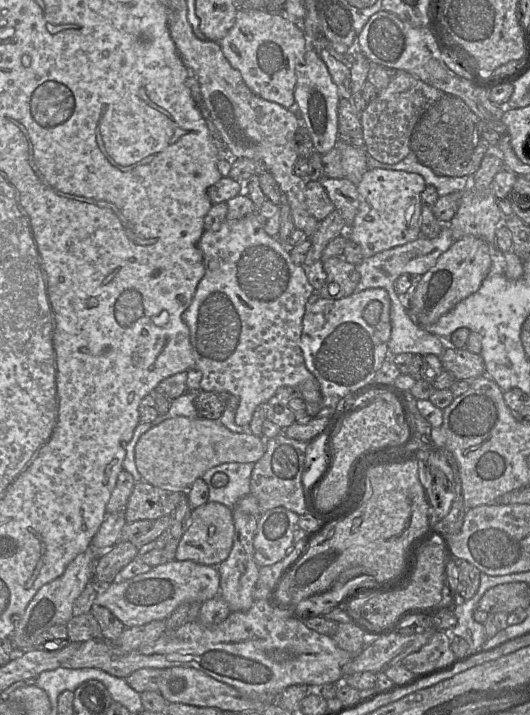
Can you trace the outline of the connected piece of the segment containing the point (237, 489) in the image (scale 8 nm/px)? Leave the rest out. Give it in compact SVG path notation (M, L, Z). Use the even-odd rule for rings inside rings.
M230 462L208 469L201 478L209 488L209 501L233 508L237 501L250 494L250 480L255 463ZM216 473L228 476L228 483L223 487L214 487L212 478Z

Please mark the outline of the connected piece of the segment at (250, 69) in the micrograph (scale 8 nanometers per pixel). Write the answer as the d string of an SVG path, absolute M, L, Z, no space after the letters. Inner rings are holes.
M240 10L233 27L218 43L225 58L241 73L243 81L255 95L286 109L295 103L295 69L310 44L300 23L283 13Z

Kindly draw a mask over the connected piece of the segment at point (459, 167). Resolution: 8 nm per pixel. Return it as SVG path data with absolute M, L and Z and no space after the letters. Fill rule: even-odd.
M444 94L426 110L410 137L410 149L418 161L439 176L473 176L488 148L478 116L462 99L451 94Z

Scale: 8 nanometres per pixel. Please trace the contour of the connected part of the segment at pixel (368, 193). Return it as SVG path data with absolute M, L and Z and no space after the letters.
M372 168L363 174L357 185L359 209L345 234L360 246L364 259L421 236L421 193L426 185L421 175L406 171Z

